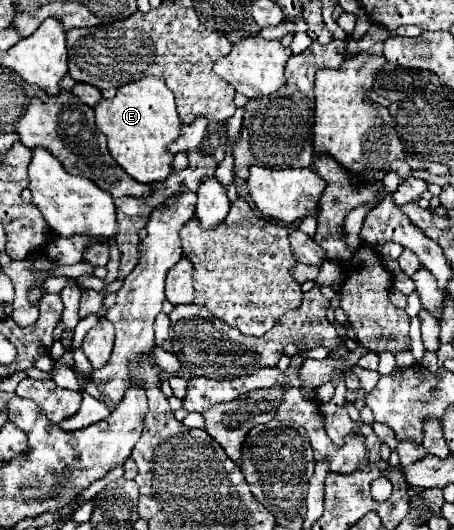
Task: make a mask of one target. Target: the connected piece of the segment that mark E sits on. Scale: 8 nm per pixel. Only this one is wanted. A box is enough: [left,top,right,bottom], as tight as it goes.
[94,77,180,183]

